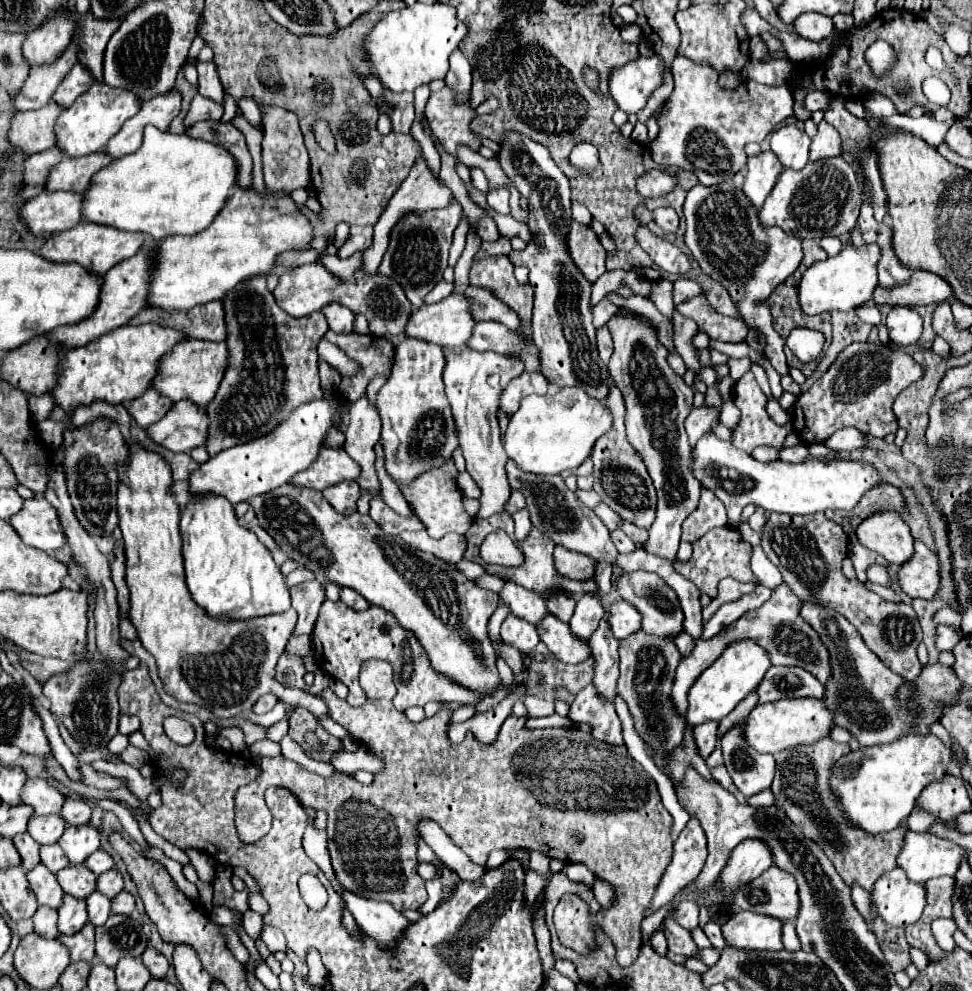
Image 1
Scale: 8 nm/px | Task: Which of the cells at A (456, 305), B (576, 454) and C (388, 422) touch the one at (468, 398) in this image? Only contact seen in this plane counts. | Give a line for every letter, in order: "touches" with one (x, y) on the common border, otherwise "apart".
A: touches (453, 348)
B: touches (503, 447)
C: touches (445, 392)

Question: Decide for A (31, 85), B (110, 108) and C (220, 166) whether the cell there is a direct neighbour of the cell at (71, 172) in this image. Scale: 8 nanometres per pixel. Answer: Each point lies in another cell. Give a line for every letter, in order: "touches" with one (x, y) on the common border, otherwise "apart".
A: apart
B: touches (84, 155)
C: touches (95, 173)

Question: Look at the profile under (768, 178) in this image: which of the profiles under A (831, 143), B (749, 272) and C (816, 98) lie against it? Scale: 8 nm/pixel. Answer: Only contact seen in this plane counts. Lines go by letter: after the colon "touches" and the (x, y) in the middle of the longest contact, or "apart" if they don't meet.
A: apart
B: touches (748, 198)
C: apart

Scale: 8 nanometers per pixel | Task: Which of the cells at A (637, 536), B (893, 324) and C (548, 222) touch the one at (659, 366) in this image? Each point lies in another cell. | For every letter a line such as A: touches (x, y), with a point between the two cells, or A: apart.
A: touches (647, 538)
B: apart
C: touches (608, 374)

